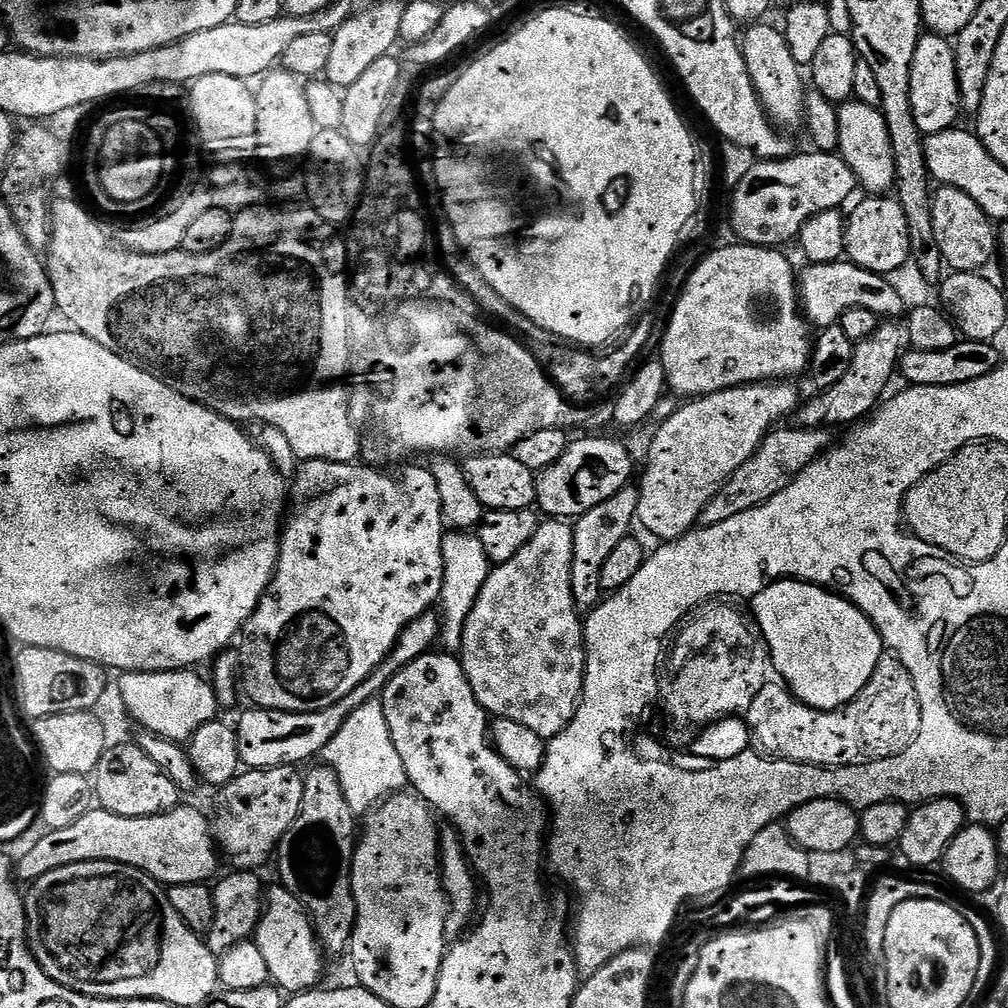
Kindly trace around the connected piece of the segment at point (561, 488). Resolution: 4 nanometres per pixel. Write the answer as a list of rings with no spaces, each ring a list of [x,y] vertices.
[[[604,436],[573,439],[566,454],[536,476],[536,504],[545,517],[578,518],[586,510],[594,510],[594,506],[606,502],[606,498],[614,498],[618,490],[629,487],[631,476],[632,456],[622,441],[607,440]]]

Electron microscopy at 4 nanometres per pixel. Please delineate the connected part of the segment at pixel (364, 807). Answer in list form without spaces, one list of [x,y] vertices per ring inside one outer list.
[[[376,698],[358,706],[358,710],[354,710],[354,714],[342,722],[342,730],[338,730],[338,734],[334,734],[334,738],[330,738],[324,747],[322,760],[338,774],[346,802],[350,802],[350,810],[358,818],[367,817],[377,804],[409,787],[406,766],[394,746],[394,738],[390,738],[384,705]]]

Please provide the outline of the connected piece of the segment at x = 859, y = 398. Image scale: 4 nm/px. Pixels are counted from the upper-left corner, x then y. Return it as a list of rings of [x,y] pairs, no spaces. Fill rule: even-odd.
[[[884,322],[873,328],[865,340],[859,341],[854,350],[854,358],[850,362],[850,370],[846,370],[846,378],[842,382],[837,382],[835,386],[830,386],[815,393],[813,400],[805,399],[794,413],[794,424],[797,428],[822,428],[825,430],[836,430],[839,424],[855,425],[863,421],[876,411],[882,401],[882,390],[886,387],[886,382],[890,377],[898,372],[900,357],[906,348],[906,338],[902,333],[902,328],[896,322]]]

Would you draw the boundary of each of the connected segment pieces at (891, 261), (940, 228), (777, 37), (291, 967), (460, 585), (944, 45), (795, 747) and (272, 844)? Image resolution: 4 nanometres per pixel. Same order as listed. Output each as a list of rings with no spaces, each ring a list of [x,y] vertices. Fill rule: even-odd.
[[[872,194],[864,200],[851,213],[846,216],[844,229],[846,238],[844,239],[844,250],[847,259],[858,265],[862,270],[876,272],[878,275],[887,277],[888,272],[897,270],[900,266],[910,260],[911,246],[910,234],[907,232],[906,214],[896,198],[888,194]]]
[[[940,186],[931,193],[930,217],[935,241],[941,251],[943,263],[952,272],[980,272],[998,252],[998,232],[994,222],[970,198],[970,194],[954,186]]]
[[[756,22],[742,36],[742,51],[746,70],[750,74],[750,82],[760,99],[773,125],[780,130],[800,128],[804,118],[804,93],[806,80],[800,77],[801,65],[794,62],[794,54],[790,54],[790,46],[786,42],[783,31],[779,27],[771,28],[768,22]]]
[[[282,886],[267,889],[266,903],[260,913],[260,921],[256,927],[254,943],[262,950],[262,959],[266,962],[271,983],[288,994],[299,994],[312,989],[321,983],[324,976],[324,959],[326,953],[321,945],[320,937],[312,927],[312,918],[304,910],[304,903],[290,890]]]
[[[445,531],[442,556],[444,558],[444,585],[438,601],[438,608],[442,613],[442,644],[445,649],[456,650],[460,646],[466,618],[488,577],[490,561],[486,550],[482,550],[479,535],[471,531]]]
[[[924,34],[917,42],[913,65],[910,66],[910,106],[921,133],[941,132],[957,123],[956,115],[961,115],[962,109],[958,94],[956,49],[945,37]]]
[[[885,654],[878,662],[870,682],[851,700],[833,712],[812,708],[792,693],[783,682],[769,682],[758,690],[754,702],[750,702],[746,723],[753,741],[761,744],[769,757],[777,760],[793,760],[799,764],[813,764],[819,768],[849,768],[851,764],[868,764],[872,760],[895,759],[899,752],[905,752],[920,734],[922,712],[918,690],[910,670],[895,654]]]
[[[287,764],[273,768],[249,768],[242,779],[237,778],[219,789],[216,820],[211,821],[216,843],[232,859],[236,870],[260,870],[273,859],[280,847],[280,839],[290,830],[302,810],[305,773]],[[244,780],[244,784],[243,781]]]

